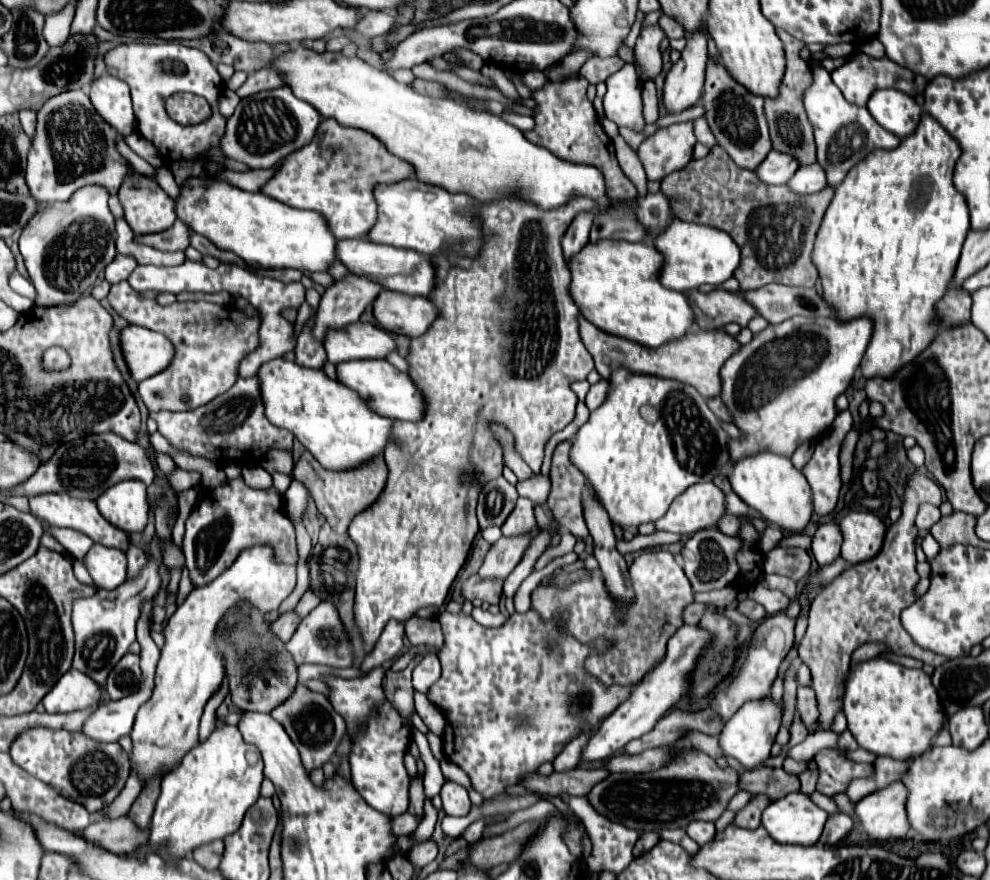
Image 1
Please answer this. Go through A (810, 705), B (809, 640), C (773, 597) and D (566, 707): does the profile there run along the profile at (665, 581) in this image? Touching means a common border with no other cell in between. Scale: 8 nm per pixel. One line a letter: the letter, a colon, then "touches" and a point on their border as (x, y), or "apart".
A: apart
B: apart
C: apart
D: touches (601, 680)

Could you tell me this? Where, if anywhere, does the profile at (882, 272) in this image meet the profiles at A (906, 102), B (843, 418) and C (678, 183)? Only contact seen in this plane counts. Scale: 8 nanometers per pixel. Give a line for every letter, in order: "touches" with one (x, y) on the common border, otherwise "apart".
A: touches (915, 128)
B: apart
C: touches (816, 235)

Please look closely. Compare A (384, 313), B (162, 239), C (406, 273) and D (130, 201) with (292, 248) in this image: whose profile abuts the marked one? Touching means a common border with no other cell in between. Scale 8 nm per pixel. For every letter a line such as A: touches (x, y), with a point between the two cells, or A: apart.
A: apart
B: touches (185, 224)
C: touches (334, 249)
D: touches (173, 209)

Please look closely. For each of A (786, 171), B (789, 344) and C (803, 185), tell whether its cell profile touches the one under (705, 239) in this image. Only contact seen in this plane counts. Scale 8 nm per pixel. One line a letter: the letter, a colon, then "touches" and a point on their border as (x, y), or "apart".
A: apart
B: apart
C: apart

